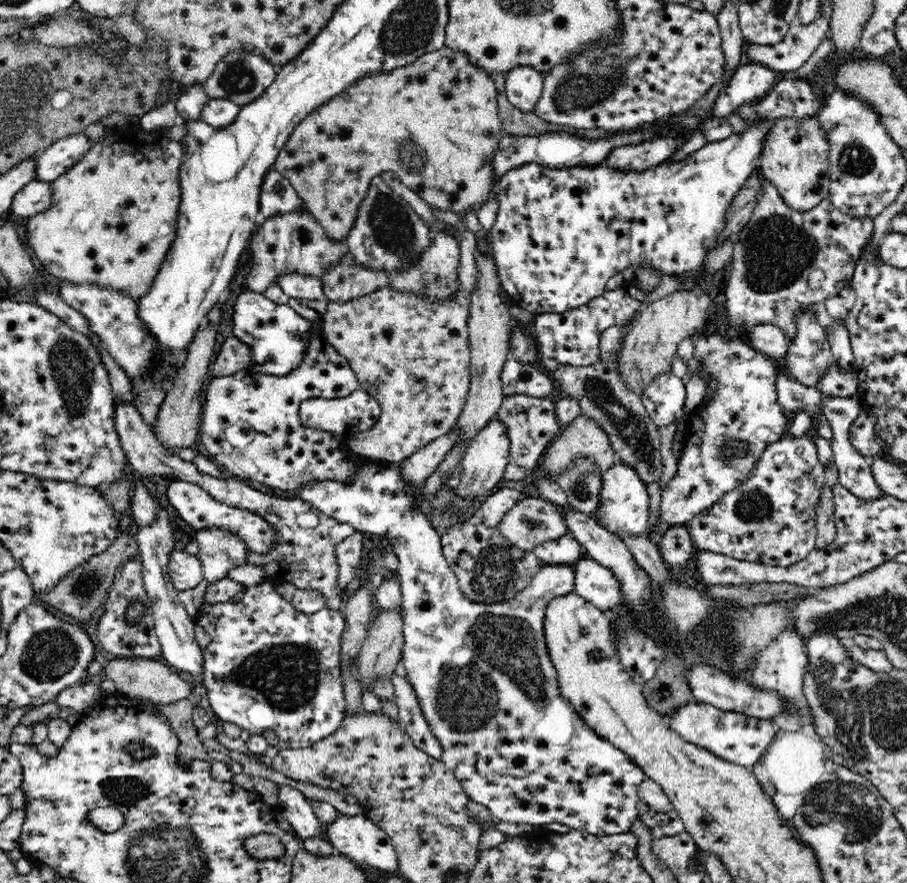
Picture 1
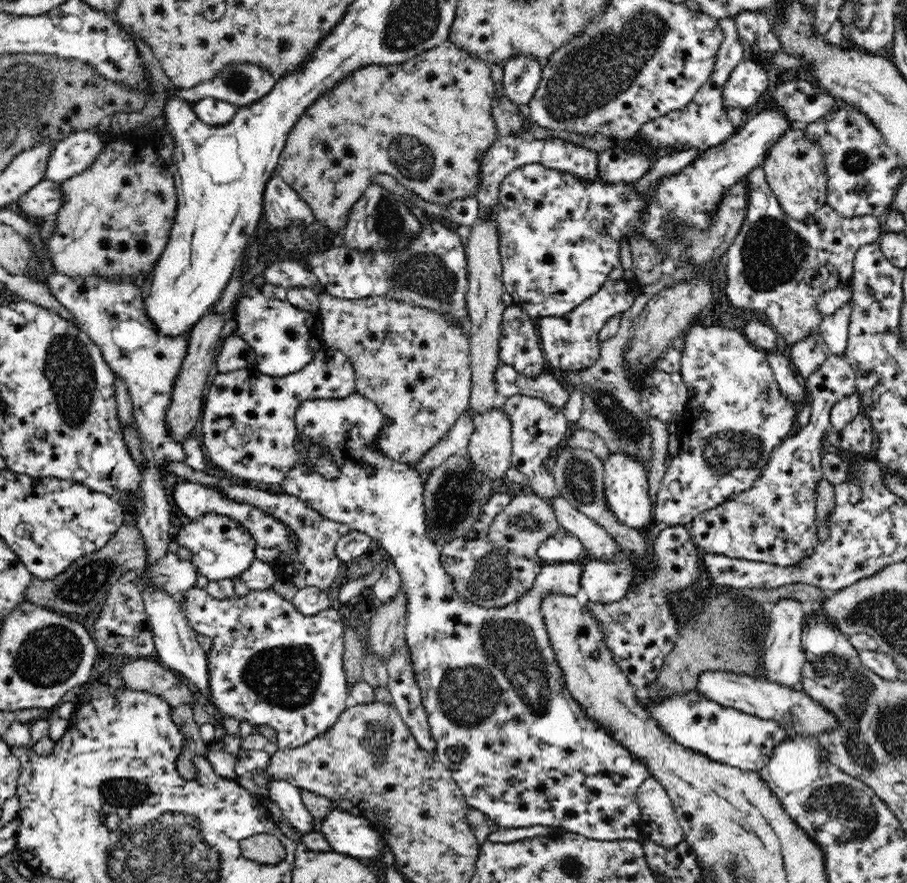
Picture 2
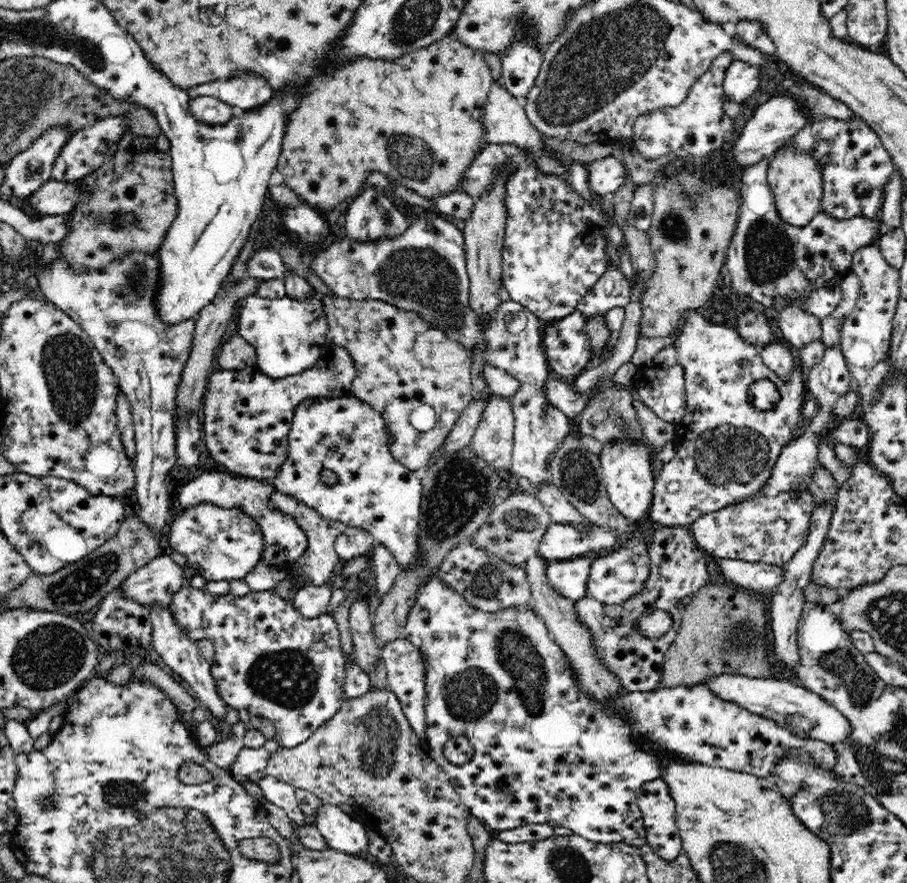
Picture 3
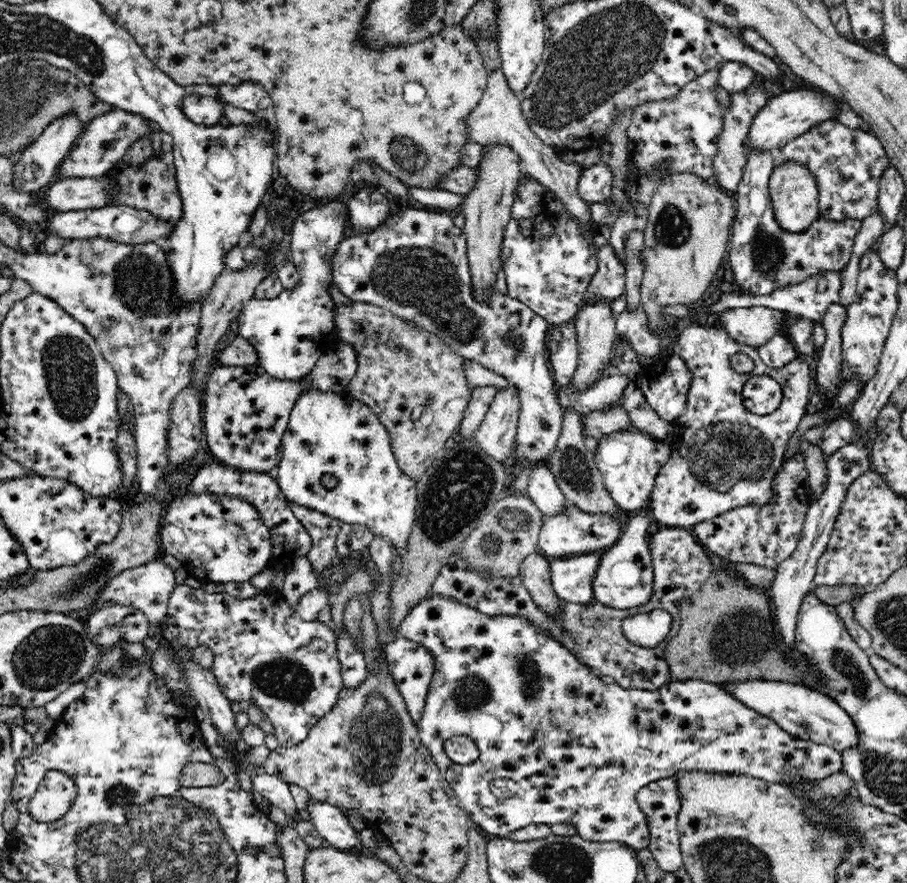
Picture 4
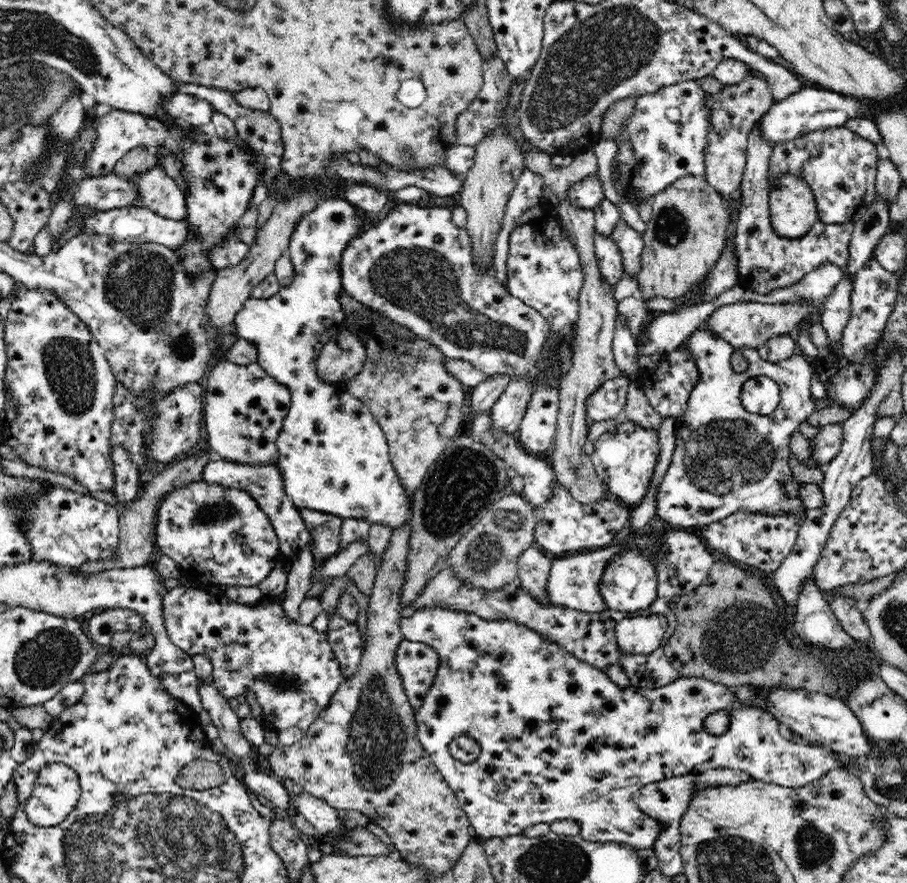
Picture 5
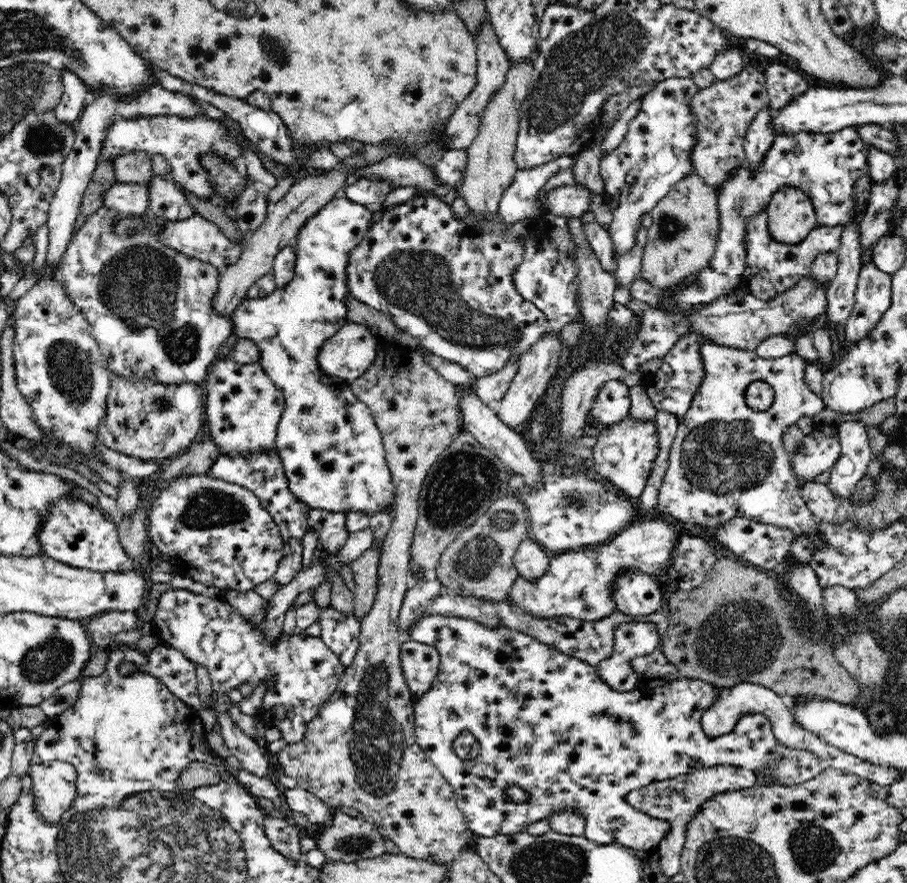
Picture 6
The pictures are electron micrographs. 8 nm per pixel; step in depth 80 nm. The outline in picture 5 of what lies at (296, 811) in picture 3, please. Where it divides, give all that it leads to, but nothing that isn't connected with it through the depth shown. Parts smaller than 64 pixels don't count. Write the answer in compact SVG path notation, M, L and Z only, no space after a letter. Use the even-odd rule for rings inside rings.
M248 769L243 775L242 782L246 788L250 788L255 795L262 795L270 800L276 808L287 809L291 812L291 795L284 787L282 780L271 773L260 773Z

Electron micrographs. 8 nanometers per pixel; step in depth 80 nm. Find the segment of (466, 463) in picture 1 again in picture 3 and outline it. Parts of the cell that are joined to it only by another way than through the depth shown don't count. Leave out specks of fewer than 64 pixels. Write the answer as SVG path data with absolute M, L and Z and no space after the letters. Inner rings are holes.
M491 396L486 403L480 424L475 430L470 445L482 460L485 460L494 470L504 471L511 465L514 444L515 416L508 396Z

